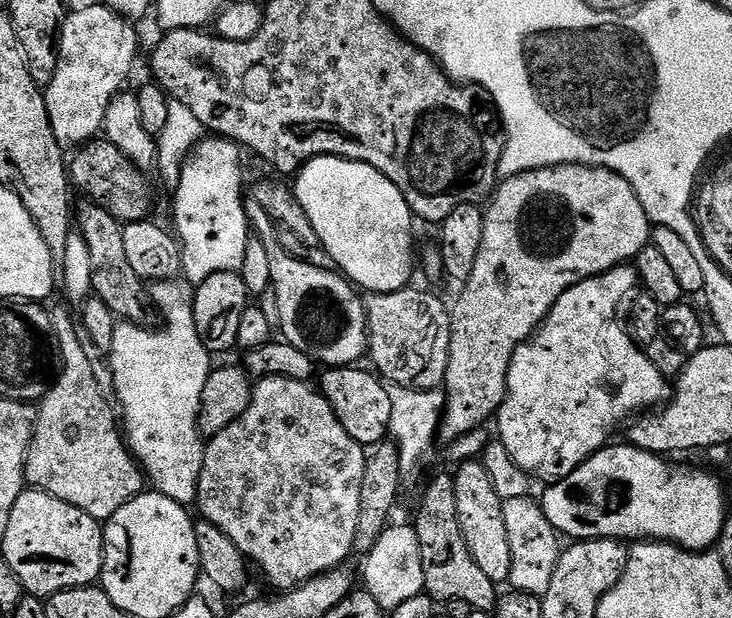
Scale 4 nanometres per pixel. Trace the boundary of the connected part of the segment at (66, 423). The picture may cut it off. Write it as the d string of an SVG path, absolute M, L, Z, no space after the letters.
M51 309L52 325L58 341L58 355L61 369L52 389L39 401L36 414L36 429L28 447L28 457L24 463L25 481L37 492L48 492L54 498L62 498L62 502L70 502L70 506L78 506L90 518L107 522L126 502L139 496L146 488L146 477L134 459L121 429L118 427L118 416L110 405L109 397L98 390L98 382L94 382L92 363L86 358L84 340L78 331L77 321L67 312L69 309Z

